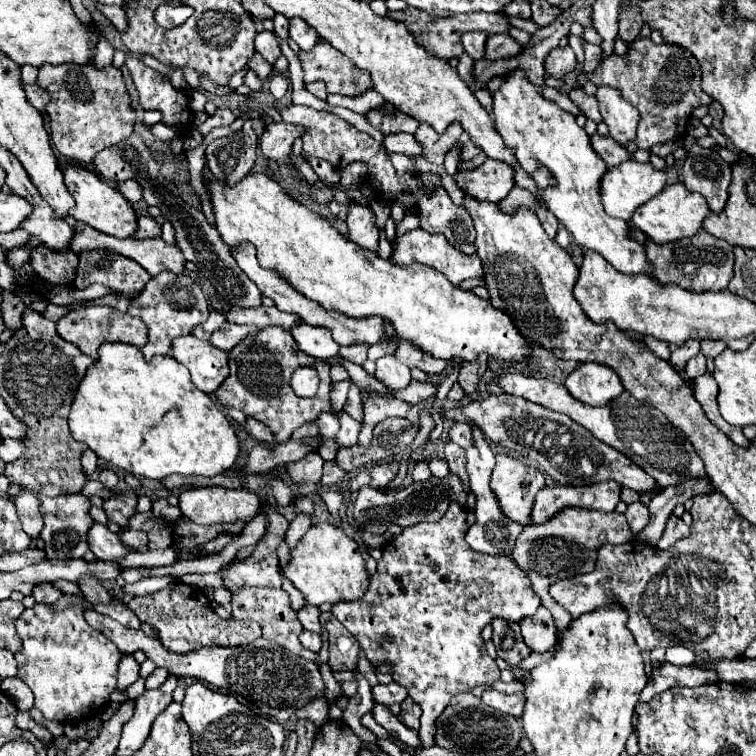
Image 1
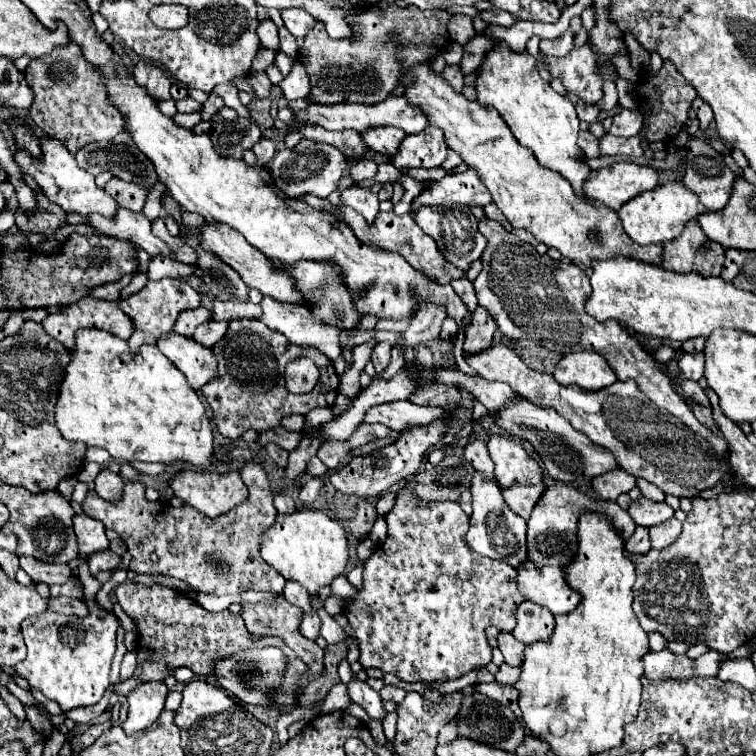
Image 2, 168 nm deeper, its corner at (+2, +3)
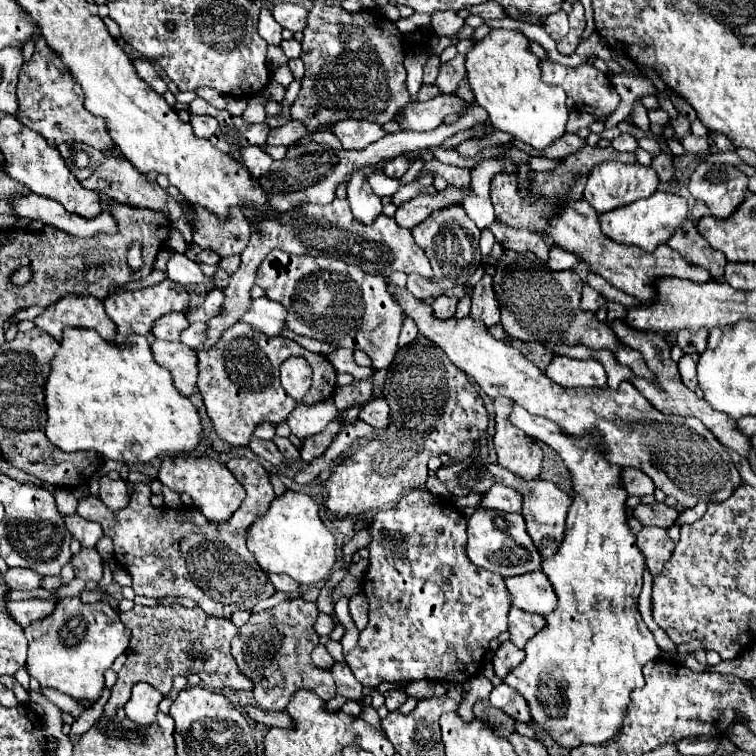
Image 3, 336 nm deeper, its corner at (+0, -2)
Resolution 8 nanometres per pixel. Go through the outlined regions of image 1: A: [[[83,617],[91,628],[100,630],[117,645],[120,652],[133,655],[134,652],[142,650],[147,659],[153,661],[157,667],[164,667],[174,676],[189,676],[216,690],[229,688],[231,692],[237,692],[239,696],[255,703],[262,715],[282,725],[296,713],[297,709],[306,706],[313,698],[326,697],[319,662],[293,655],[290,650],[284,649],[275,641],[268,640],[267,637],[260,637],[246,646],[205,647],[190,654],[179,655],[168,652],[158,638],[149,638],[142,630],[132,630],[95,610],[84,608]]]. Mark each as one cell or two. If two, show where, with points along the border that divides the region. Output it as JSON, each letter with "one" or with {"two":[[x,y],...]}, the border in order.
{"A":"one"}

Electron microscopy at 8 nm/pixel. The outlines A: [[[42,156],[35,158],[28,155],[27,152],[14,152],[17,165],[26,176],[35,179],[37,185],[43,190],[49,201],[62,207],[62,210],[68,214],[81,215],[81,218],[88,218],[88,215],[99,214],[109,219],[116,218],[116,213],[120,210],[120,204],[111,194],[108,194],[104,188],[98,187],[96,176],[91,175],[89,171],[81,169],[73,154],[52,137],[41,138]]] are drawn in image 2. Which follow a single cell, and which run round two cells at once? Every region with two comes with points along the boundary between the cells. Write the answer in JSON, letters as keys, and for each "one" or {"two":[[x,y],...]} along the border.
{"A":"one"}

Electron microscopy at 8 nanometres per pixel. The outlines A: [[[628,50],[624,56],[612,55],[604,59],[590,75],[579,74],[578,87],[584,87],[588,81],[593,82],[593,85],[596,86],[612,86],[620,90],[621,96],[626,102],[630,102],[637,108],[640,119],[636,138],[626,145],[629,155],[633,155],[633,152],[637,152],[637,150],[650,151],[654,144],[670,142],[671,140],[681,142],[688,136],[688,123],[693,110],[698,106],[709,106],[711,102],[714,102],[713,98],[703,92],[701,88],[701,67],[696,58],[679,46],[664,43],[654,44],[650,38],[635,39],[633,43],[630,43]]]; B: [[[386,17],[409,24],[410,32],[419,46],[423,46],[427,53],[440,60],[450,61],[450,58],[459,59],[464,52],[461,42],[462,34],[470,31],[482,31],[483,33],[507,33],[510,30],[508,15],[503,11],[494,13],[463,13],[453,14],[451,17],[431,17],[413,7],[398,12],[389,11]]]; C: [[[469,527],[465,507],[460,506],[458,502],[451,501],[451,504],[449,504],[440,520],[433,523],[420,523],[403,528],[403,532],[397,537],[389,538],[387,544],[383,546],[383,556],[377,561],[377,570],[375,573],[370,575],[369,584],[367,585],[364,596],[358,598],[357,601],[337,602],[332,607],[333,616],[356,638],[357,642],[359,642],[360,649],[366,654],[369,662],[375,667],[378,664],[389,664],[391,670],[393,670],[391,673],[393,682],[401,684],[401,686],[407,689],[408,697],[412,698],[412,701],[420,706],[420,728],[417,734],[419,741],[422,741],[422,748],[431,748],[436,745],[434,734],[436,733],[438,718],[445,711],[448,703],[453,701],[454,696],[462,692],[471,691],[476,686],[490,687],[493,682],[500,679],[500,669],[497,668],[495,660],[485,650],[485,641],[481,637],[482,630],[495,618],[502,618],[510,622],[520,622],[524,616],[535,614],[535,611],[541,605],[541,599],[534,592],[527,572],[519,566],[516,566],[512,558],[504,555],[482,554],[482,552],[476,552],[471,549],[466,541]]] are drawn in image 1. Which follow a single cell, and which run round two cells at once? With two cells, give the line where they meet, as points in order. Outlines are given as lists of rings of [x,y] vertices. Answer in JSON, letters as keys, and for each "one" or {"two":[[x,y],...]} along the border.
{"A":"one","B":"one","C":"one"}

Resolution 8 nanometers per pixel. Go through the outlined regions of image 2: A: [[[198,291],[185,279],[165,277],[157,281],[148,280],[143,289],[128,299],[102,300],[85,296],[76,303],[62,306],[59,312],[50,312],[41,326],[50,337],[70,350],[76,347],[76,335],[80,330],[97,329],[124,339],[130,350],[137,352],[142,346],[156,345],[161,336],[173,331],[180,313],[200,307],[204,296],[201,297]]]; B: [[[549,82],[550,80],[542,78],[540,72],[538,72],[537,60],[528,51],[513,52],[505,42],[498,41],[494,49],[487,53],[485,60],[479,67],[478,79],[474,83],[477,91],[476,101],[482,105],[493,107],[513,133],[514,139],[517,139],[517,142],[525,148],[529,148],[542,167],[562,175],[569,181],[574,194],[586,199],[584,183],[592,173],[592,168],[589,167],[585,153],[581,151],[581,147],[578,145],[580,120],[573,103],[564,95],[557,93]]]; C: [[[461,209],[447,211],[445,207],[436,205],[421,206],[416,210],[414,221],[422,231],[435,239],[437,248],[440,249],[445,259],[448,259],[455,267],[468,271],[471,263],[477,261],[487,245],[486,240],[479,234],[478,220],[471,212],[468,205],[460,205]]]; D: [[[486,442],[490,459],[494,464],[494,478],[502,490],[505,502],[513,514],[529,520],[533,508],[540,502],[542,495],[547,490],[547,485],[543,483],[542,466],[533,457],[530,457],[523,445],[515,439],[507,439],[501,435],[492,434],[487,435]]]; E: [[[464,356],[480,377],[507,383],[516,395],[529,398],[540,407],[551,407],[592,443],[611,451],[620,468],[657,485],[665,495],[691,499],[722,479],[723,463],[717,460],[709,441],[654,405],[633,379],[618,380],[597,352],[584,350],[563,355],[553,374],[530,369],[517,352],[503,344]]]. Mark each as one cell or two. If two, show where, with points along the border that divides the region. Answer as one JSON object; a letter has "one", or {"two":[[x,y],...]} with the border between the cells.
{"A":{"two":[[118,300],[118,306],[128,316],[133,326],[132,335],[126,340]]},"B":"one","C":"one","D":{"two":[[542,482],[528,485],[511,485],[502,490]]},"E":{"two":[[552,374],[561,384],[577,384],[585,390],[591,391],[603,388],[617,380]]}}

